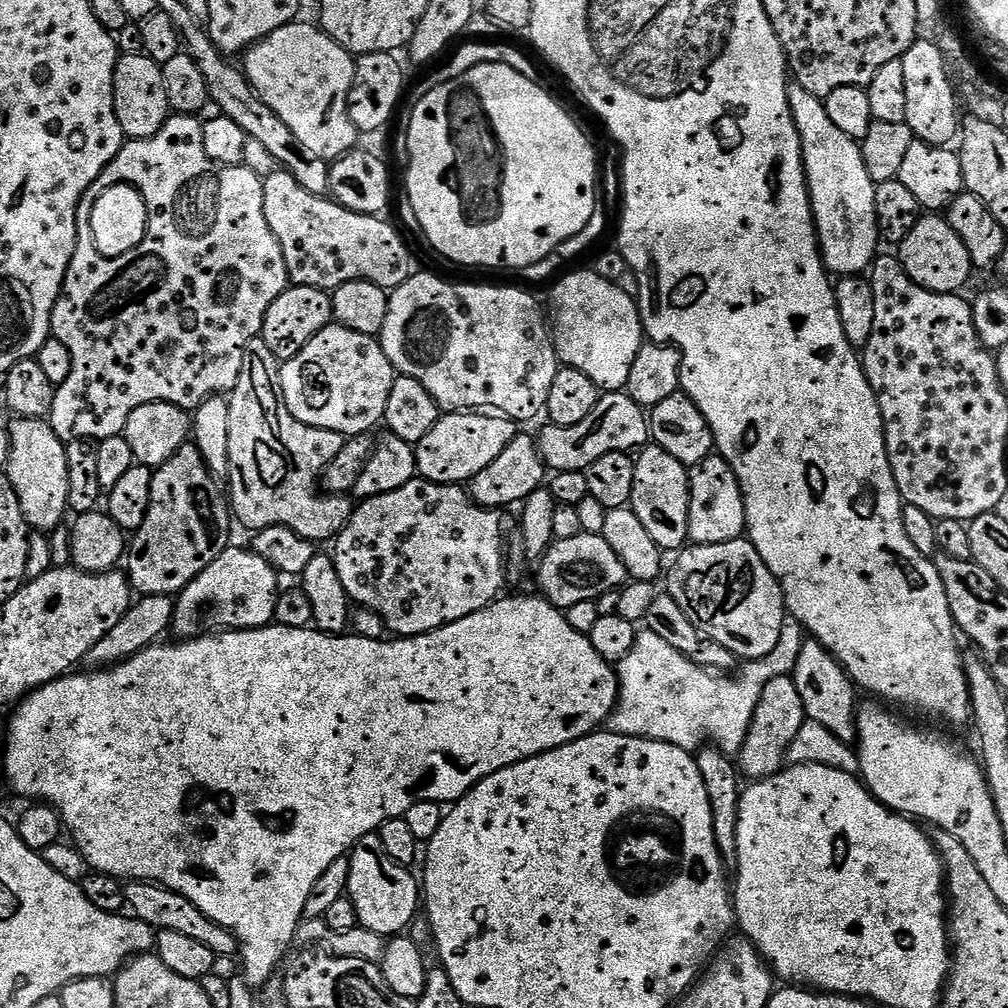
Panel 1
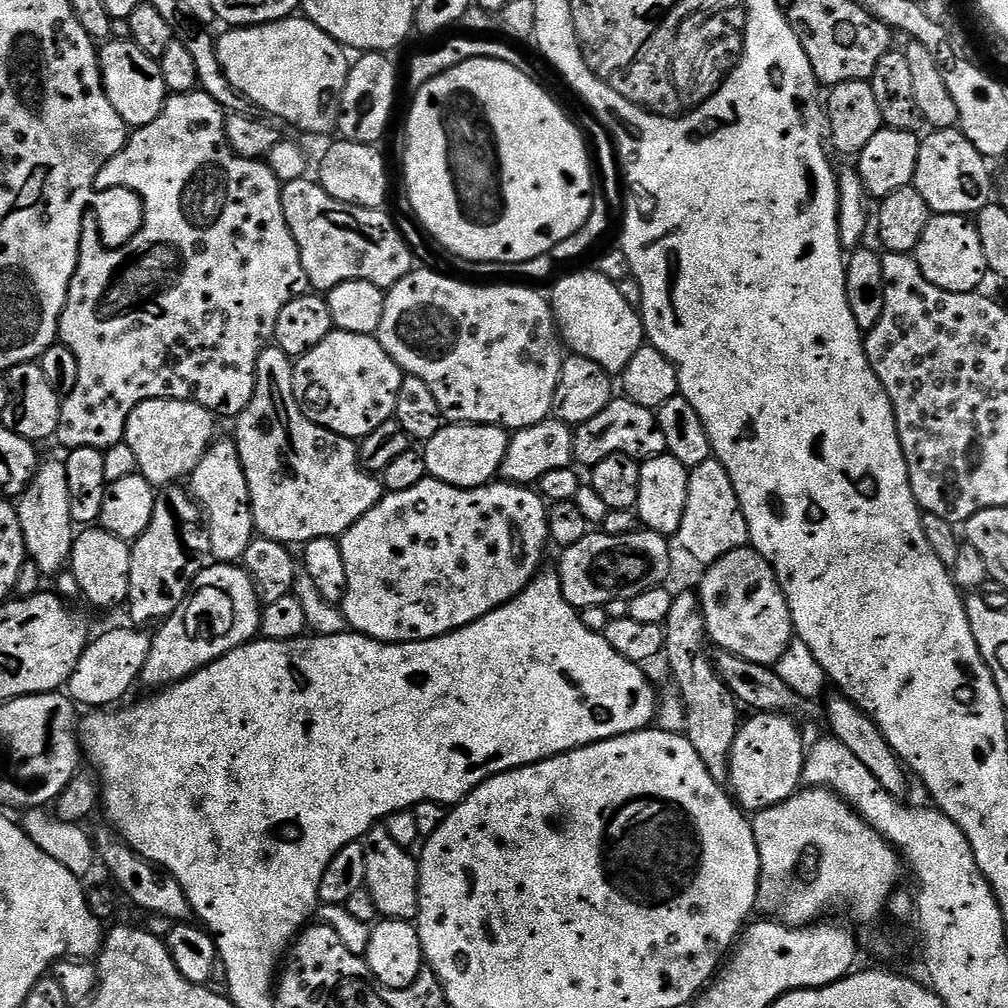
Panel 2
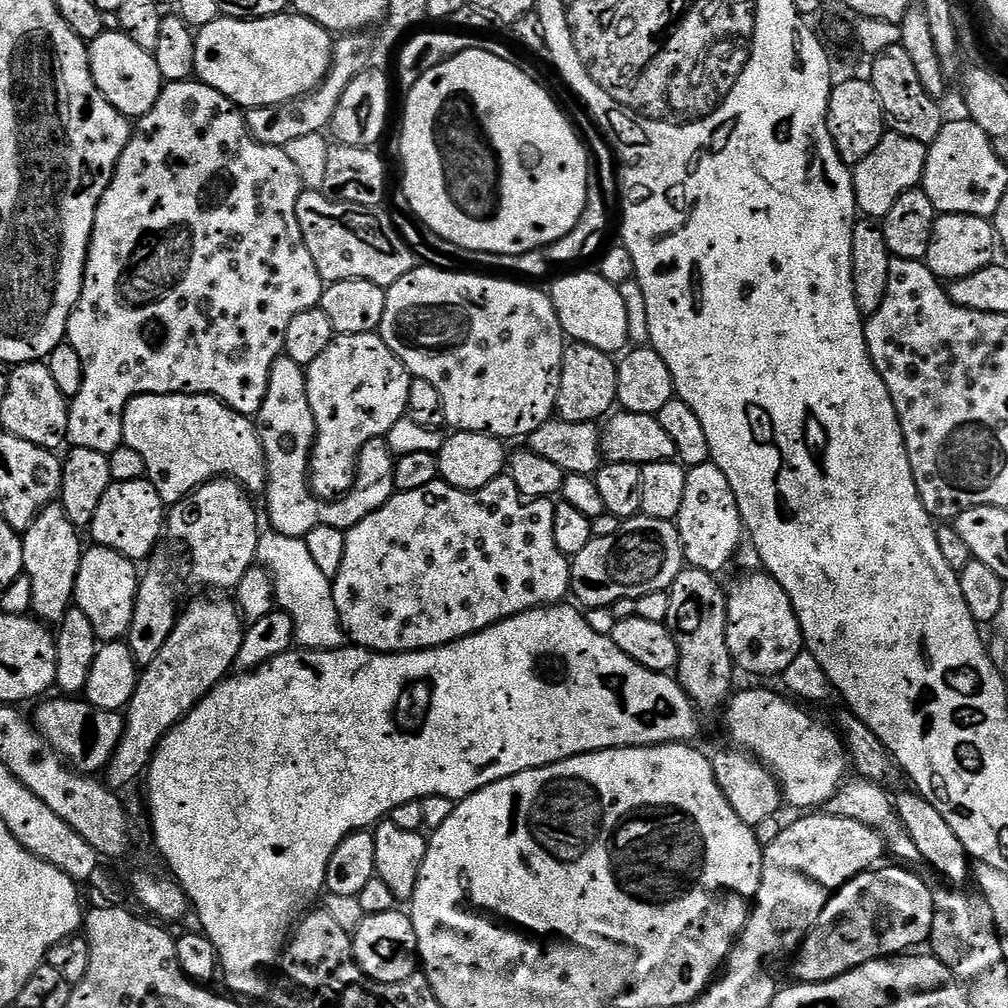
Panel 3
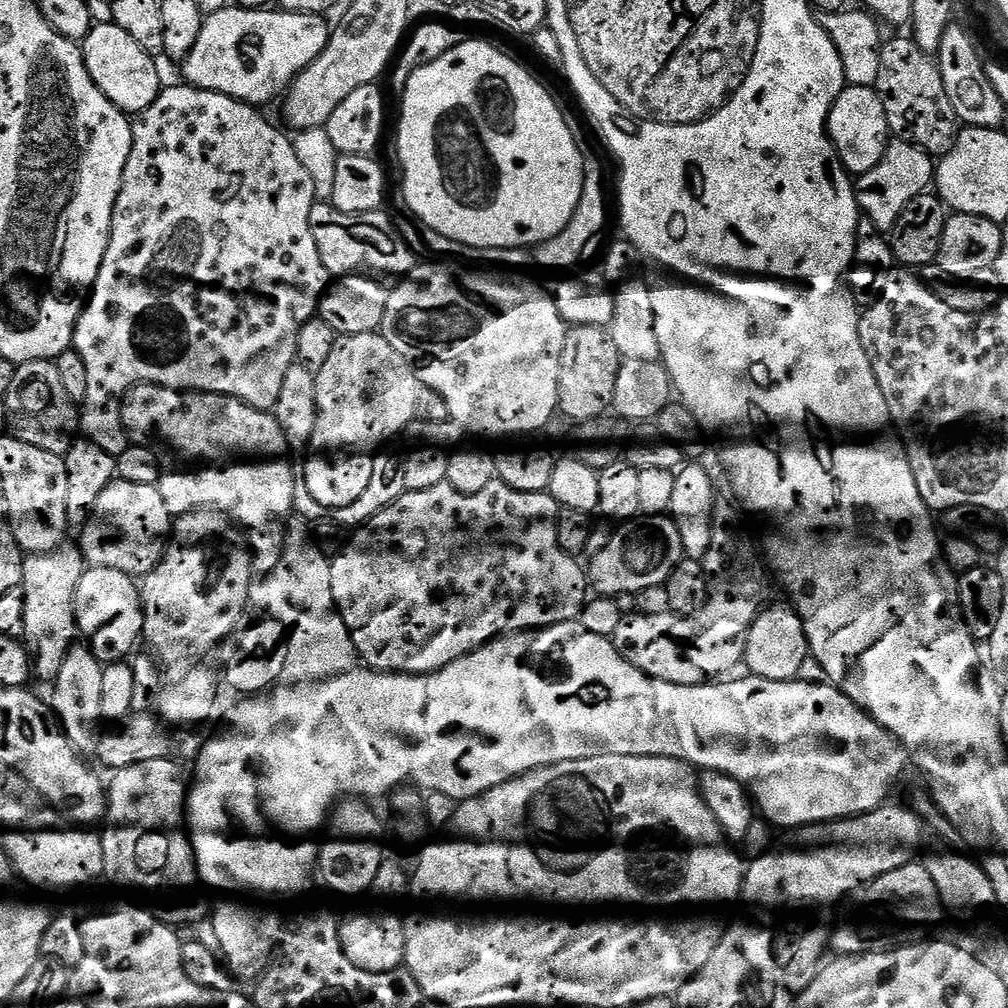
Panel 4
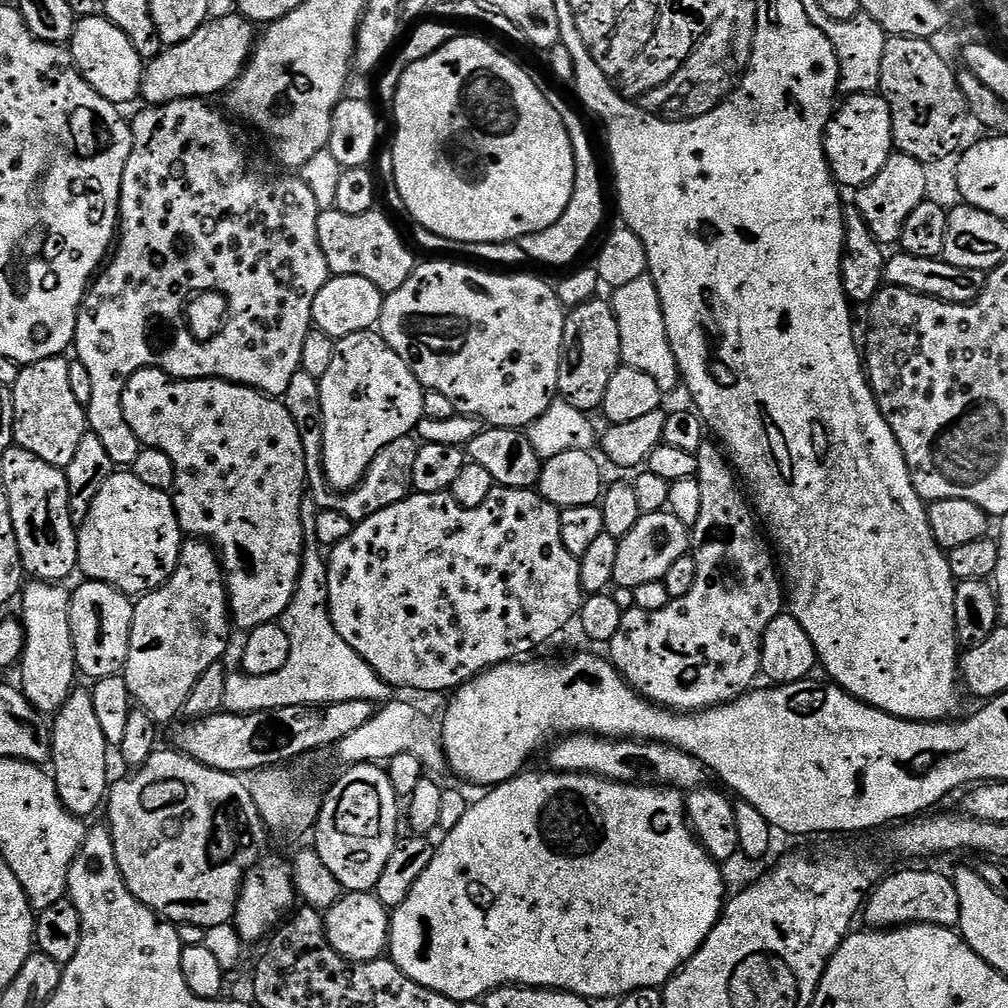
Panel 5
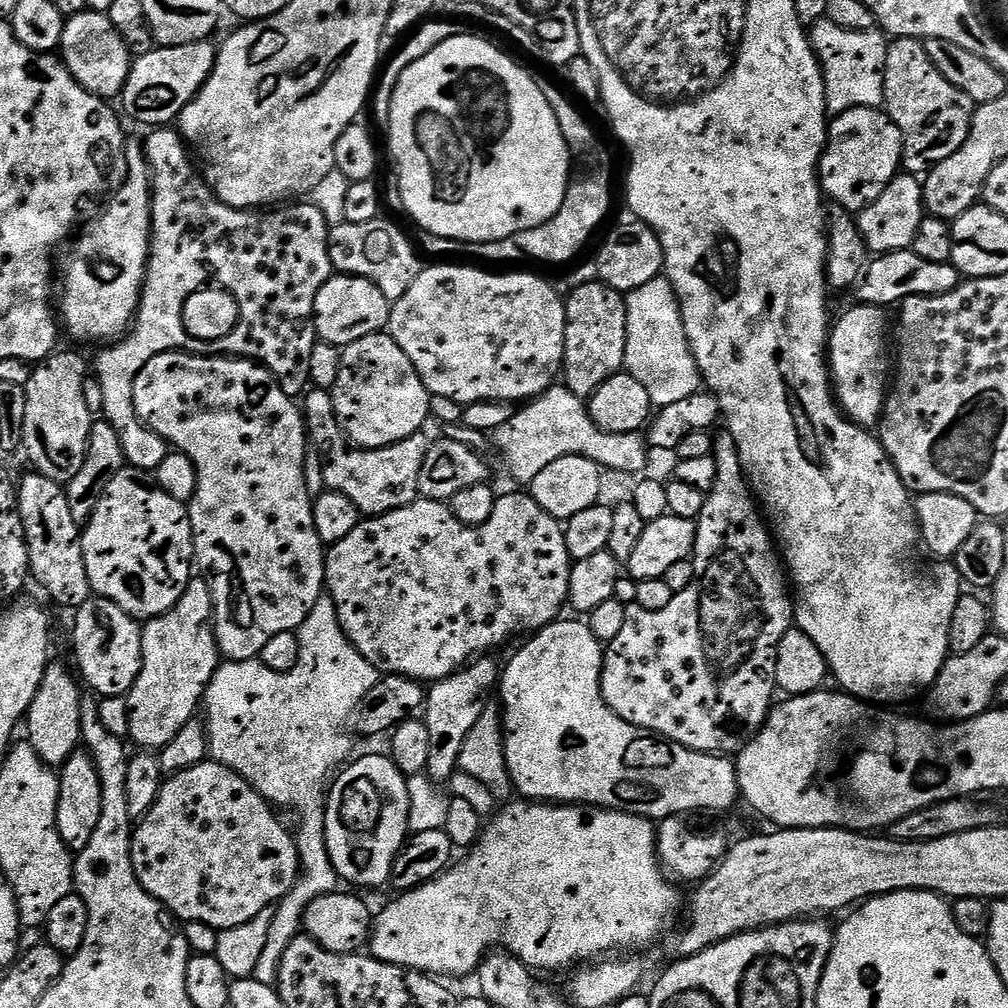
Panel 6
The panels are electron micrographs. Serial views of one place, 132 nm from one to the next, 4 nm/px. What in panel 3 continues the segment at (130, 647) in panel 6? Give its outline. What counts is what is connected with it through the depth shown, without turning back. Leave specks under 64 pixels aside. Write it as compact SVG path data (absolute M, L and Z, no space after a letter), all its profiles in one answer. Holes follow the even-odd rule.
M92 546L85 551L80 558L78 566L78 578L76 579L75 607L80 608L83 614L93 623L94 634L100 642L123 641L130 630L130 622L134 618L134 602L136 601L136 589L138 587L137 565L127 560L122 554L118 554L109 548Z

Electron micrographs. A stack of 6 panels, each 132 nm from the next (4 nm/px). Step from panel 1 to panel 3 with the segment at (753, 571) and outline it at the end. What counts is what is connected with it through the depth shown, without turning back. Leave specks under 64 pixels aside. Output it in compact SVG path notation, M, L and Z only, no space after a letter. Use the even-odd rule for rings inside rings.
M763 570L752 572L749 576L744 576L741 580L736 580L732 584L732 589L727 589L728 597L728 629L726 630L726 642L730 646L732 663L737 669L744 672L753 672L756 676L776 676L779 677L798 658L800 652L805 651L804 635L800 629L798 618L794 614L794 606L778 586L774 577L768 575Z

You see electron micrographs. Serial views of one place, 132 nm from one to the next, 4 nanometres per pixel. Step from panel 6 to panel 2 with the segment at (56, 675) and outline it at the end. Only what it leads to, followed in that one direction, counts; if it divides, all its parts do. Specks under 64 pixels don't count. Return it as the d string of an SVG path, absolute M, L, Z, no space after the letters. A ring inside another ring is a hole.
M45 459L41 463L30 486L19 497L18 511L24 545L28 551L27 559L36 563L41 577L52 578L67 569L72 559L74 525L70 514L70 485L66 482L63 459Z

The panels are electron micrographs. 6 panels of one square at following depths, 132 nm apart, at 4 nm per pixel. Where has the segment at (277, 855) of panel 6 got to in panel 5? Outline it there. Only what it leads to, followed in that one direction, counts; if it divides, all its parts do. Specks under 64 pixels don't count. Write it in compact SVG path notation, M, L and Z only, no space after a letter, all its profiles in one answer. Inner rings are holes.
M157 750L143 767L137 768L131 773L132 777L129 780L120 780L117 784L115 781L107 793L108 821L106 821L106 827L114 842L114 858L118 858L118 870L122 870L122 878L126 882L130 894L134 894L134 898L138 898L138 902L145 904L157 916L177 926L189 924L204 929L222 926L229 923L236 915L236 904L240 901L240 890L244 886L245 876L265 859L266 853L264 851L268 848L270 832L264 823L264 819L260 816L256 799L252 797L252 788L249 785L244 785L240 781L243 779L239 775L208 768L205 764L199 764L196 760L191 760L182 752L167 751Z

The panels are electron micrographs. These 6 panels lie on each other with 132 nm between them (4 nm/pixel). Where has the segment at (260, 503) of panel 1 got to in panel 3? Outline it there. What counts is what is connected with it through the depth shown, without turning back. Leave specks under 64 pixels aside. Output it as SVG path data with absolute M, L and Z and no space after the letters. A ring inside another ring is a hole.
M289 356L278 357L270 370L268 393L254 417L268 463L266 497L271 531L301 538L314 530L314 526L334 526L345 530L352 528L397 493L394 482L397 457L393 456L383 436L362 446L356 465L356 481L346 495L334 500L320 500L312 493L312 486L308 483L308 464L312 461L317 434L314 414L308 401L307 381L305 365L294 362Z

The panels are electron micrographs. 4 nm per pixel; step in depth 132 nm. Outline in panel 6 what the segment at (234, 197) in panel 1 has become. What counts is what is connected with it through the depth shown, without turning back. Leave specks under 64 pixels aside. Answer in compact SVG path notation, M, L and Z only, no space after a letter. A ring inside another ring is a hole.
M160 126L149 132L152 133L148 141L143 141L142 147L152 177L152 246L148 250L148 269L140 292L140 306L127 335L101 347L104 349L97 354L96 364L94 360L94 375L98 382L102 382L103 419L114 426L118 442L122 442L125 461L140 472L152 474L162 458L168 456L170 448L138 418L134 410L134 378L138 378L142 366L146 366L150 358L163 352L186 349L183 329L179 326L183 298L190 294L225 295L234 298L238 310L238 320L230 334L198 346L192 351L195 356L234 356L257 361L282 381L287 396L300 398L310 384L310 354L318 343L316 321L312 318L314 302L318 298L318 290L322 290L325 282L333 276L334 269L328 249L330 222L315 203L300 202L279 210L226 206L216 197L207 179L196 173L188 157L186 141L175 127Z

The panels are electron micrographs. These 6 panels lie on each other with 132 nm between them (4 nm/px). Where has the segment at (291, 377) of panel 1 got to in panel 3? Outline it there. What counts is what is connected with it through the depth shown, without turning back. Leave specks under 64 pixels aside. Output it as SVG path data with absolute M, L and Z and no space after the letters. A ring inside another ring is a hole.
M367 332L366 334L354 334L353 336L337 335L336 339L330 342L330 346L326 346L326 350L322 350L322 354L318 354L318 358L314 358L312 364L307 365L306 390L308 391L308 401L310 402L310 410L314 414L314 422L316 423L316 442L312 449L312 461L308 464L308 483L312 486L312 493L320 500L334 500L347 494L352 489L356 481L356 465L360 458L362 446L366 446L374 438L379 436L387 437L390 426L394 426L394 422L405 419L408 410L408 399L410 398L410 386L413 382L413 375L408 371L408 367L400 361L394 354L394 350L390 350L390 346L386 346L386 342L376 332Z

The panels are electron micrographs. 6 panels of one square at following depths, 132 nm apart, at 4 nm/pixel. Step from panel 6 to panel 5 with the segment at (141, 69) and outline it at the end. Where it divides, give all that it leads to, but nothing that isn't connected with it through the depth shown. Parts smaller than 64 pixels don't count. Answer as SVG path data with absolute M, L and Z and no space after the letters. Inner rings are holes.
M239 14L224 16L221 20L209 19L207 24L203 24L196 33L186 42L165 47L160 53L160 57L151 61L144 69L144 81L140 87L140 96L143 103L148 106L158 104L169 104L175 100L191 100L193 98L212 98L215 92L223 93L231 89L232 85L240 79L244 69L248 66L248 58L252 55L254 47L254 25L252 21L244 19Z

